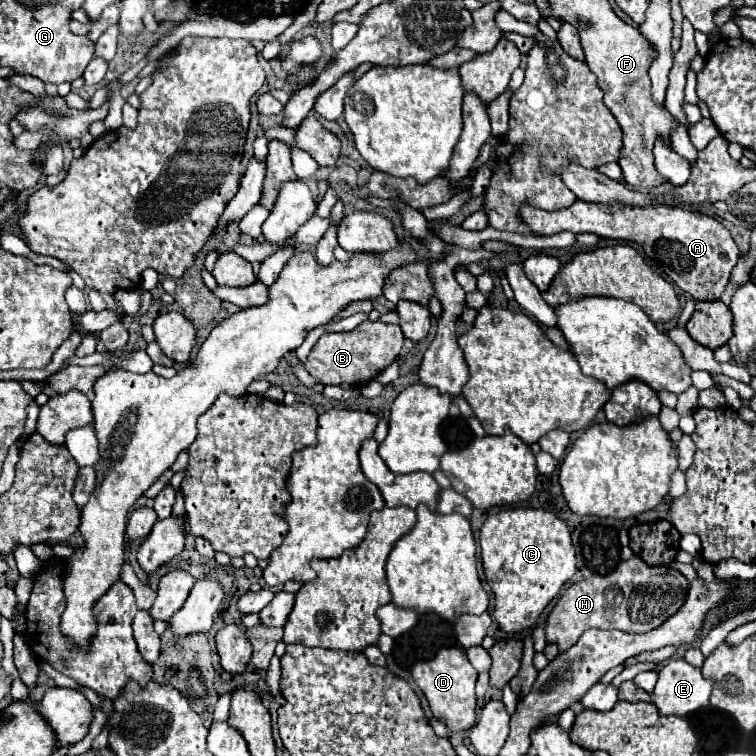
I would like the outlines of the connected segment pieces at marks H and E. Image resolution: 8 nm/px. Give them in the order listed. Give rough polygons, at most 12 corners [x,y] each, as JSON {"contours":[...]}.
{"contours":[[[633,556],[567,586],[547,642],[589,628],[653,630],[681,608],[687,578]],[[685,660],[661,668],[653,704],[687,716],[709,704],[713,682]]]}

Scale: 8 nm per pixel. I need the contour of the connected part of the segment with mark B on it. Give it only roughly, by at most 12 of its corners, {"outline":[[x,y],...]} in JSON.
{"outline":[[397,324],[323,334],[305,368],[361,388],[403,348]]}

